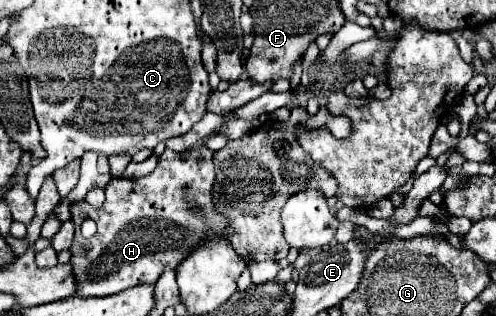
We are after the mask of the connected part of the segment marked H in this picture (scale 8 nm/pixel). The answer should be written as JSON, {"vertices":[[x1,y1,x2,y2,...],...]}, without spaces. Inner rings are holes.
{"vertices":[[204,145,184,153,166,149,150,175,140,179,112,179,106,185,106,201,100,209,94,209,86,201,70,205,72,223,76,227,70,247,72,273,78,279,76,295,106,297,134,285,156,283,164,267,176,267,204,235,228,233,224,215,216,211,210,197,214,181,212,155,214,153],[80,213,86,213,98,225,92,239,80,233]]}

